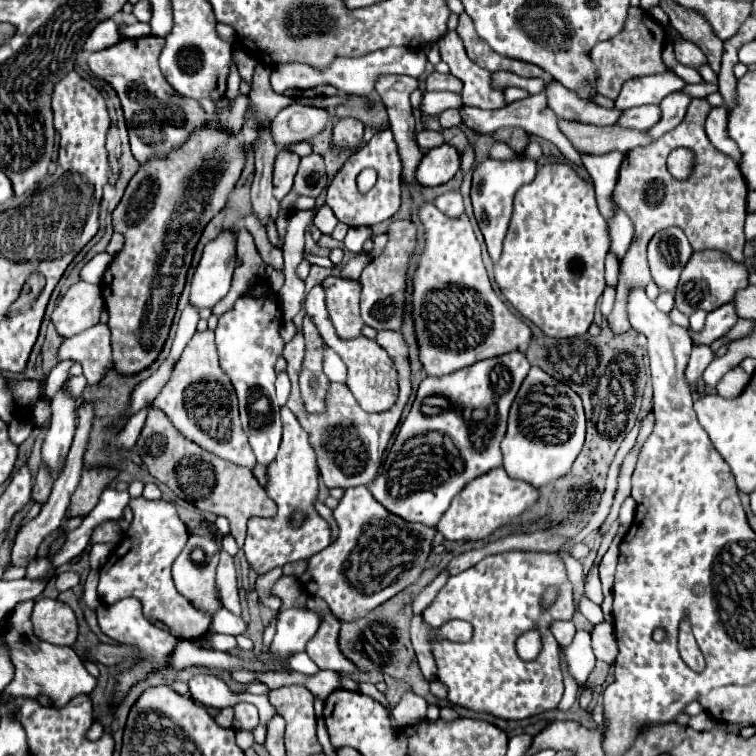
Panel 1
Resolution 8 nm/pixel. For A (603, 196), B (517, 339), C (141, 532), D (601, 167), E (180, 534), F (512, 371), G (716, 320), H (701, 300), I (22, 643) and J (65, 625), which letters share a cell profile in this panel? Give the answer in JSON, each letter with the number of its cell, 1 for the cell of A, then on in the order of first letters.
{"A":1,"B":2,"C":3,"D":1,"E":3,"F":4,"G":5,"H":6,"I":7,"J":8}

